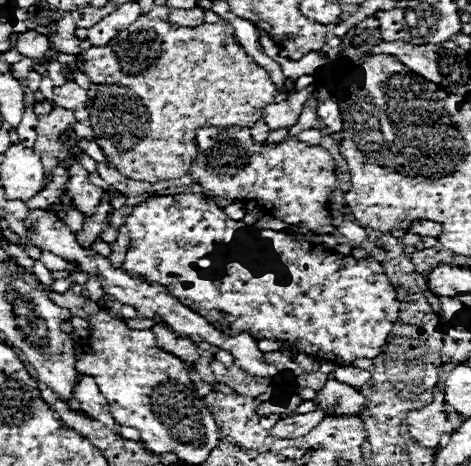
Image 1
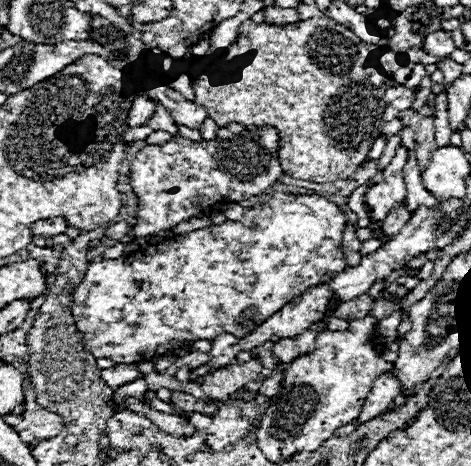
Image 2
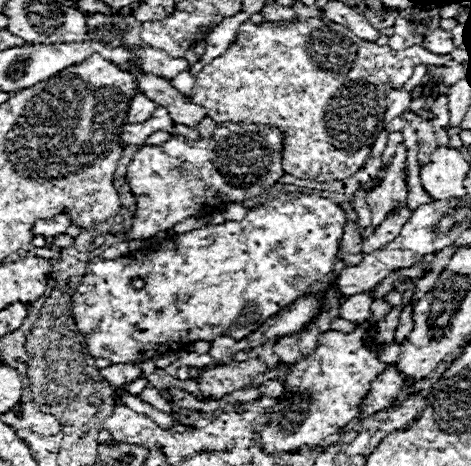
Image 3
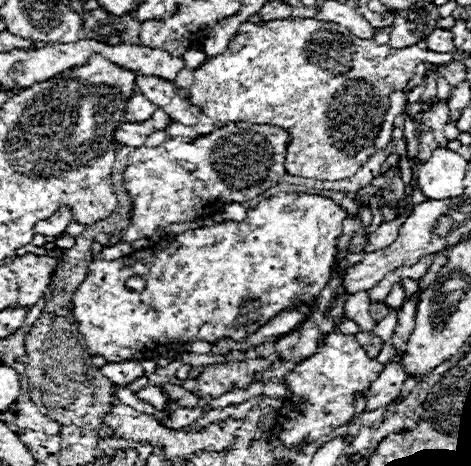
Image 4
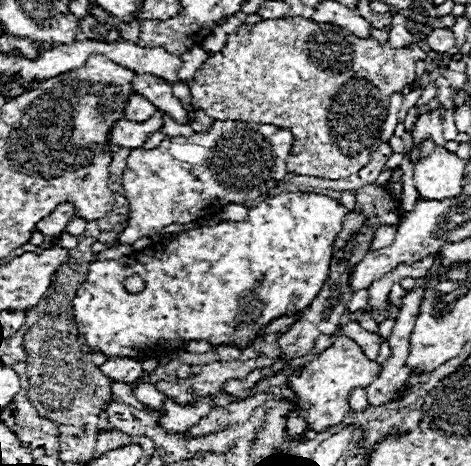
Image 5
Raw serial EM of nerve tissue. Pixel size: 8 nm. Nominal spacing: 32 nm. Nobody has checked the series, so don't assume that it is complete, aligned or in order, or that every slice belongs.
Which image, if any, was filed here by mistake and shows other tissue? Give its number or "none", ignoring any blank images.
none

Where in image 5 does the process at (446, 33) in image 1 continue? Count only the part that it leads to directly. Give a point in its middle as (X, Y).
(25, 13)

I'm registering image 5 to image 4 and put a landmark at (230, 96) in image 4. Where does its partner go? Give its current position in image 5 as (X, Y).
(230, 96)

